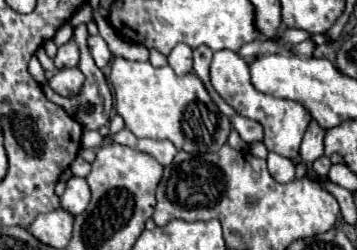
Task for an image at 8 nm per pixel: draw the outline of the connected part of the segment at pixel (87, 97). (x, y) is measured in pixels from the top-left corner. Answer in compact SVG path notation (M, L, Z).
M87 24L75 27L73 37L74 40L76 40L76 44L78 44L78 48L80 48L80 64L78 64L78 68L80 68L82 74L86 76L86 82L84 82L84 86L82 86L82 90L80 90L78 96L74 96L74 98L63 97L54 92L48 86L45 72L35 55L28 63L28 71L31 76L40 83L44 94L51 102L64 108L68 114L72 112L70 116L72 116L76 122L80 122L84 128L88 128L88 130L98 130L100 126L108 124L108 120L110 120L110 110L112 110L112 92L110 92L110 88L108 88L108 82L106 82L102 70L94 64L94 60L92 60L92 56L90 56L90 50L88 50L88 44L86 44L86 38L88 38Z

